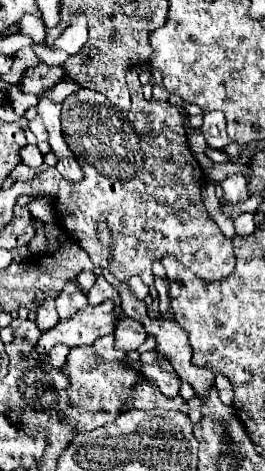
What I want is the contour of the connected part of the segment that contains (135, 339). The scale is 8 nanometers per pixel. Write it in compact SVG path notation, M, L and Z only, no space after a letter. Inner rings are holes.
M120 316L120 320L118 320L114 336L116 336L116 348L120 348L124 352L138 348L146 340L144 328L138 322L132 322L130 318L124 318L124 316Z

